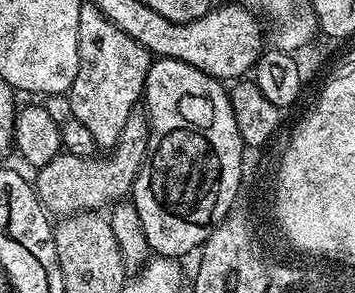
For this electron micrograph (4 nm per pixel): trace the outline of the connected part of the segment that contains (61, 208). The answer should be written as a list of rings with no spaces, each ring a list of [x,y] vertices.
[[[136,108],[128,120],[124,120],[124,132],[120,132],[120,140],[107,153],[110,154],[107,158],[81,158],[75,154],[58,153],[37,171],[36,193],[43,210],[47,215],[58,214],[59,219],[64,219],[86,210],[102,212],[123,201],[133,191],[136,176],[146,159],[149,135],[150,119],[141,109]]]

